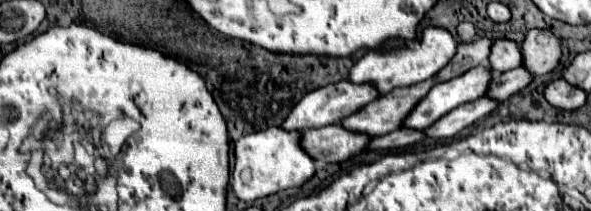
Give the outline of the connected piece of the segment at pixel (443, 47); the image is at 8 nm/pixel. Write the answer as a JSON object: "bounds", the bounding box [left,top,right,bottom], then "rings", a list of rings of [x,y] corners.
{"bounds":[349,27,457,93],"rings":[[[427,27],[421,37],[407,47],[393,49],[393,51],[367,51],[351,69],[349,79],[353,83],[375,83],[379,93],[389,93],[395,87],[409,87],[415,83],[425,81],[439,73],[457,51],[457,39],[443,27]]]}

